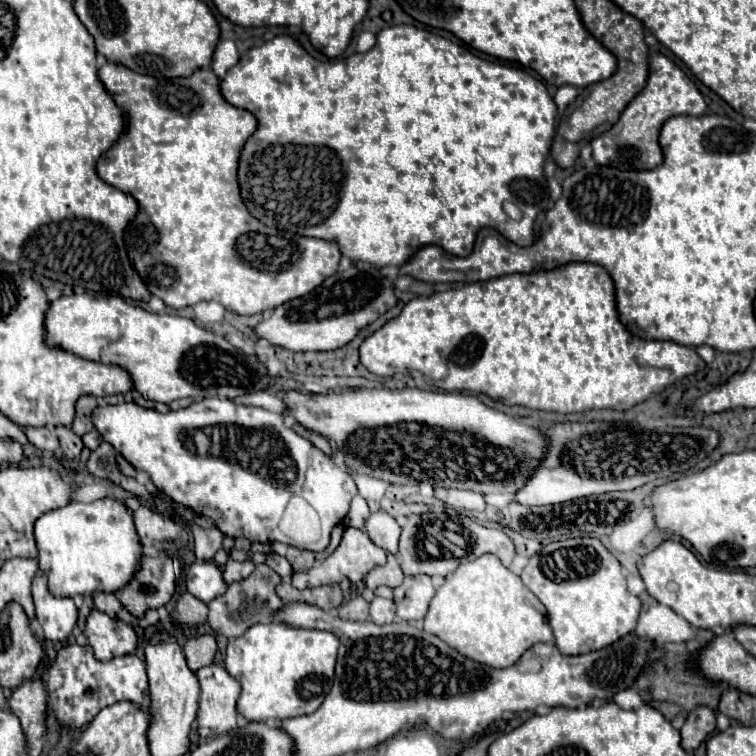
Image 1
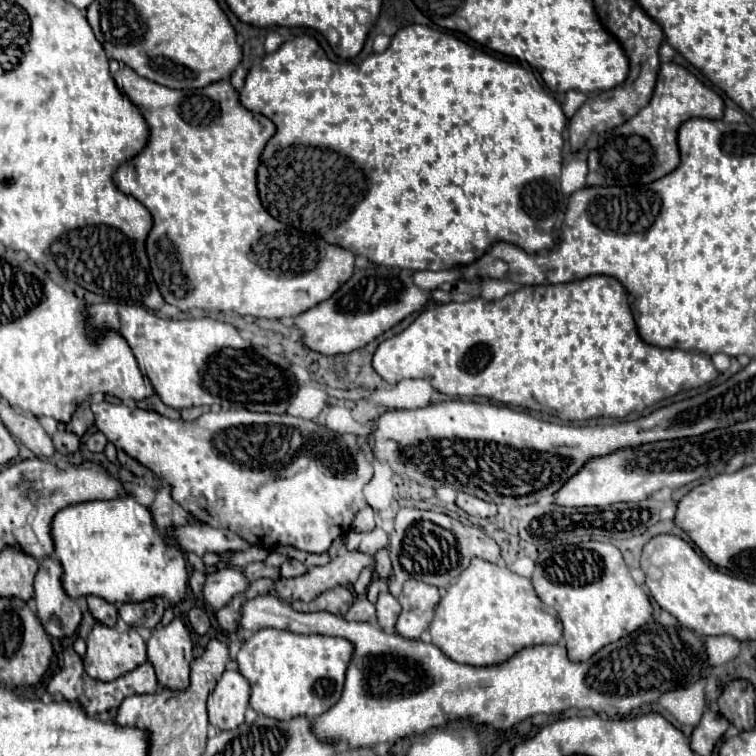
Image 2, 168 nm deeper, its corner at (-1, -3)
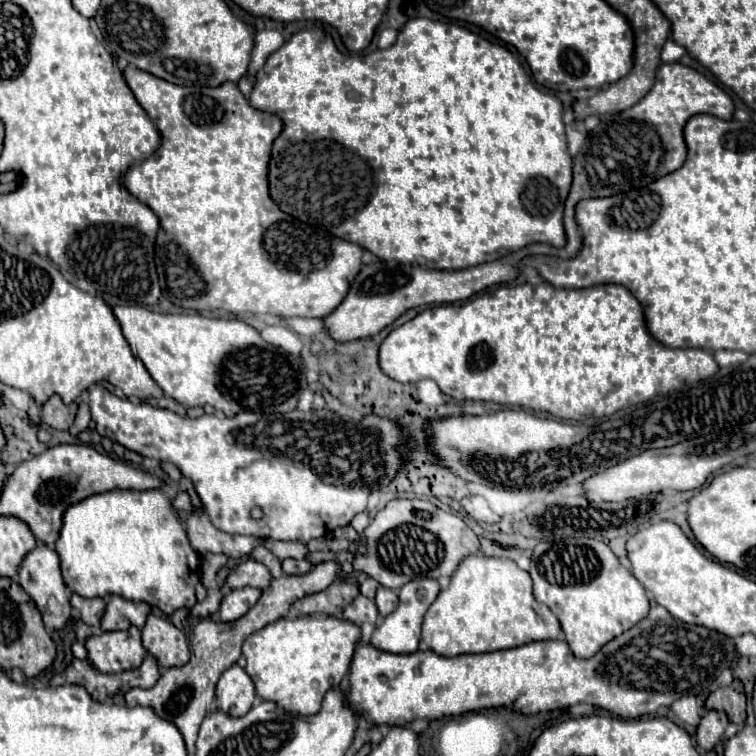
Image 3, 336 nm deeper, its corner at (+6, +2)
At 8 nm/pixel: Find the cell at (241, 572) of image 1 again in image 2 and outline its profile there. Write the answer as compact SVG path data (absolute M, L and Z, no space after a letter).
M249 563L245 569L243 569L245 577L249 581L255 581L259 577L271 577L271 579L279 579L279 571L275 567L267 567L265 563Z

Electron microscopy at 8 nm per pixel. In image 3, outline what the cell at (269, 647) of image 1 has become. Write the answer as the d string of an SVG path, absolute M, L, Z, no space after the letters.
M306 614L280 618L246 638L246 672L254 680L260 698L272 700L294 714L310 716L320 710L324 694L344 680L360 638L360 626L344 618Z

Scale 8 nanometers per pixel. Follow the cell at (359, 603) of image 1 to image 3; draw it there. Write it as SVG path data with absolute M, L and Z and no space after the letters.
M358 594L358 596L344 608L344 618L350 620L350 622L356 622L356 624L362 624L362 622L376 624L376 620L378 620L378 608L376 608L374 600Z

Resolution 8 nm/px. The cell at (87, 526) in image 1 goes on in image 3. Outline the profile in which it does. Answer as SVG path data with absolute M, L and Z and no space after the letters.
M110 490L70 506L64 514L56 552L66 586L84 598L116 594L132 602L158 606L164 614L196 604L194 580L200 582L200 556L192 550L186 526L172 508L172 496L162 490Z

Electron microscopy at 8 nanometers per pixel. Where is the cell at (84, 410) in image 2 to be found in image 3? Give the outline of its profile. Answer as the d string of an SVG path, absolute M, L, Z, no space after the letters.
M50 396L44 404L42 404L42 420L56 430L70 430L70 426L74 424L74 416L76 416L78 404L64 404L60 400L60 396Z

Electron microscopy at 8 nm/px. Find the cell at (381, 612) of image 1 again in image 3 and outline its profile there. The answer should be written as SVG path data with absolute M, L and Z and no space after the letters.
M378 586L378 592L376 592L376 606L378 606L378 612L380 616L388 616L396 606L398 606L398 594L384 588L384 586Z

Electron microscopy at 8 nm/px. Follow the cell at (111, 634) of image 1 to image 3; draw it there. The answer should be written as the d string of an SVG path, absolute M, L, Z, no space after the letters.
M130 628L128 632L102 632L86 640L88 660L100 672L124 672L134 670L142 664L146 650L140 640L140 630Z

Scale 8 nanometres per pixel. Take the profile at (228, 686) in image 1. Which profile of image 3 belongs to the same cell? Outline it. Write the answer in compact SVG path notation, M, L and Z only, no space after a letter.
M232 664L220 676L216 686L218 710L224 710L226 714L232 714L232 716L240 716L252 708L254 700L256 700L256 690L254 690L252 678L242 666Z

